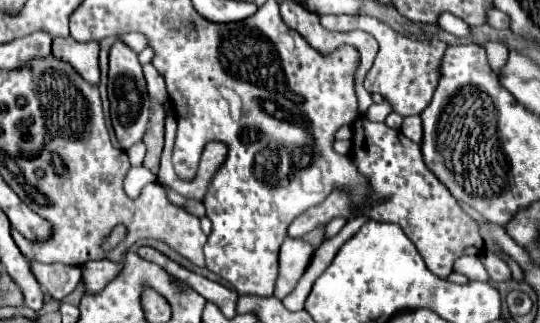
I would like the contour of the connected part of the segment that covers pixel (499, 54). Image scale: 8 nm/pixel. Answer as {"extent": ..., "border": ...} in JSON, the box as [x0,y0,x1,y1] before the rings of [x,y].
{"extent":[485,42,509,72],"border":[[[487,42],[485,50],[487,50],[487,56],[489,56],[489,64],[497,72],[507,62],[507,52],[509,52],[507,46],[503,42]]]}

